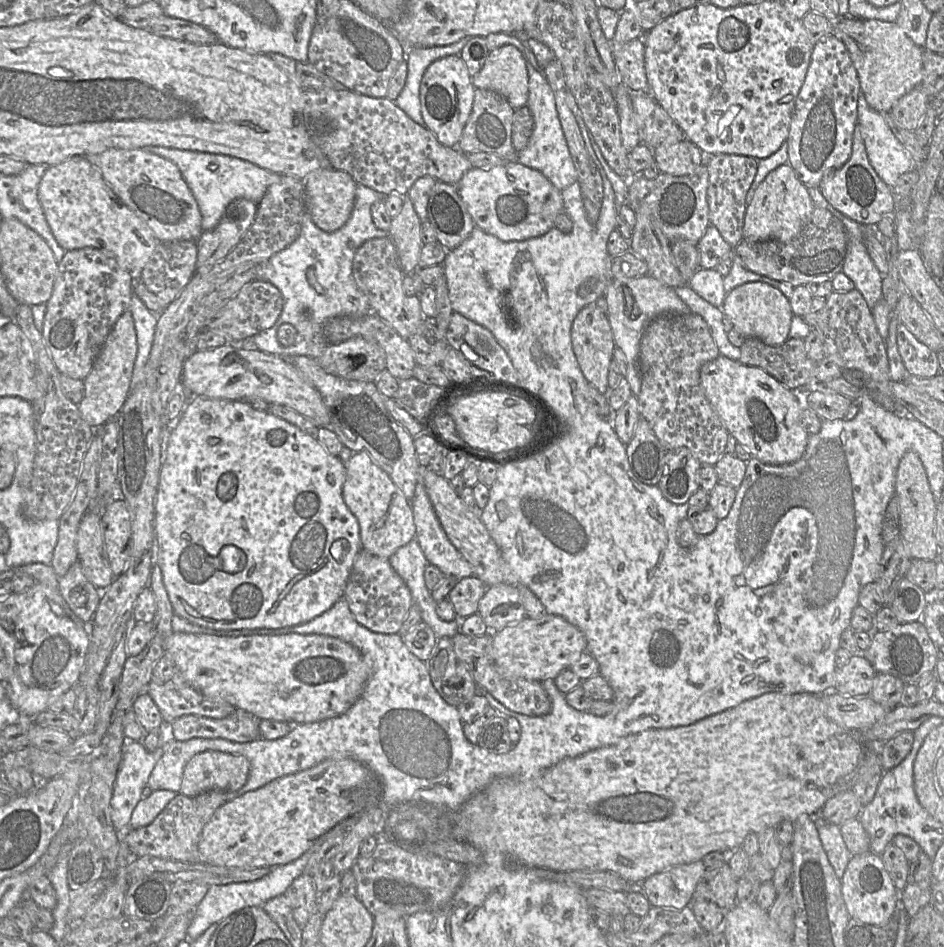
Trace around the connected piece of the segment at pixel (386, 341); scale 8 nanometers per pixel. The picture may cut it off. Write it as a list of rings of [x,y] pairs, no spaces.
[[[374,313],[363,317],[333,317],[324,324],[323,335],[328,344],[336,344],[357,336],[374,340],[383,348],[386,355],[386,370],[393,377],[397,380],[404,380],[412,377],[416,361],[413,350],[407,339],[401,337],[389,324]]]

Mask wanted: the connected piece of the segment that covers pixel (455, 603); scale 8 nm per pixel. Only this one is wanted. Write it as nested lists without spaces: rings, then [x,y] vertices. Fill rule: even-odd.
[[[476,576],[459,579],[447,597],[457,618],[466,618],[477,613],[479,601],[486,589],[487,586]]]

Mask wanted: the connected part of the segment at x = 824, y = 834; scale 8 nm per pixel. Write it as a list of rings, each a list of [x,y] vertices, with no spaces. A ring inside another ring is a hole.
[[[820,815],[815,817],[815,823],[827,858],[841,880],[852,855],[844,843],[840,827],[826,822]]]

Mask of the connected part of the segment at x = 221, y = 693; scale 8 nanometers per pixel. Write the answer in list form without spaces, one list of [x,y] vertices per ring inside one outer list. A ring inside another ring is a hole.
[[[173,632],[167,641],[166,653],[174,661],[176,670],[203,696],[228,703],[260,720],[292,725],[314,723],[346,713],[362,694],[369,677],[369,667],[353,645],[320,634],[227,637]]]

